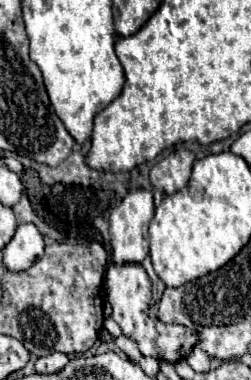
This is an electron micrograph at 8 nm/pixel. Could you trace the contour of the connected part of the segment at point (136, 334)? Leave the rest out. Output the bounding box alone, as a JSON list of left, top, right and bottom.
[106,262,200,364]

